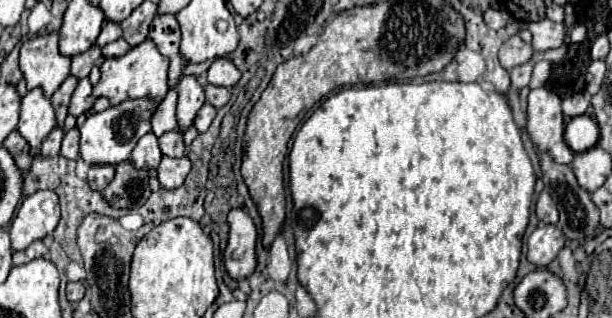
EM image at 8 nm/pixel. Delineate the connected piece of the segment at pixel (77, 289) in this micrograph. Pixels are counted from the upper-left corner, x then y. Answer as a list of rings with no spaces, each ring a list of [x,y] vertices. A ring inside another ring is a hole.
[[[69,282],[67,284],[67,300],[69,302],[79,302],[85,294],[85,286],[81,282]]]

